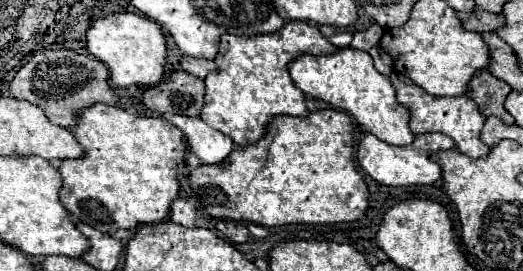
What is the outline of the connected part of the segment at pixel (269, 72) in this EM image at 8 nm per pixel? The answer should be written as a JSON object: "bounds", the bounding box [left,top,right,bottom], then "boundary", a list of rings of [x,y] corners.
{"bounds":[200,21,338,145],"boundary":[[[290,21],[286,23],[280,31],[272,35],[256,35],[256,37],[236,37],[236,35],[224,35],[220,41],[220,51],[218,57],[214,59],[218,65],[218,73],[210,73],[206,77],[206,103],[202,109],[200,119],[208,123],[212,129],[218,129],[220,133],[228,135],[236,145],[252,145],[260,141],[260,137],[266,133],[268,123],[278,117],[278,115],[290,115],[290,117],[300,117],[308,115],[306,107],[306,97],[304,93],[294,85],[288,65],[292,59],[298,55],[330,55],[336,53],[338,49],[328,43],[328,39],[322,37],[316,25],[310,25],[306,21]]]}

